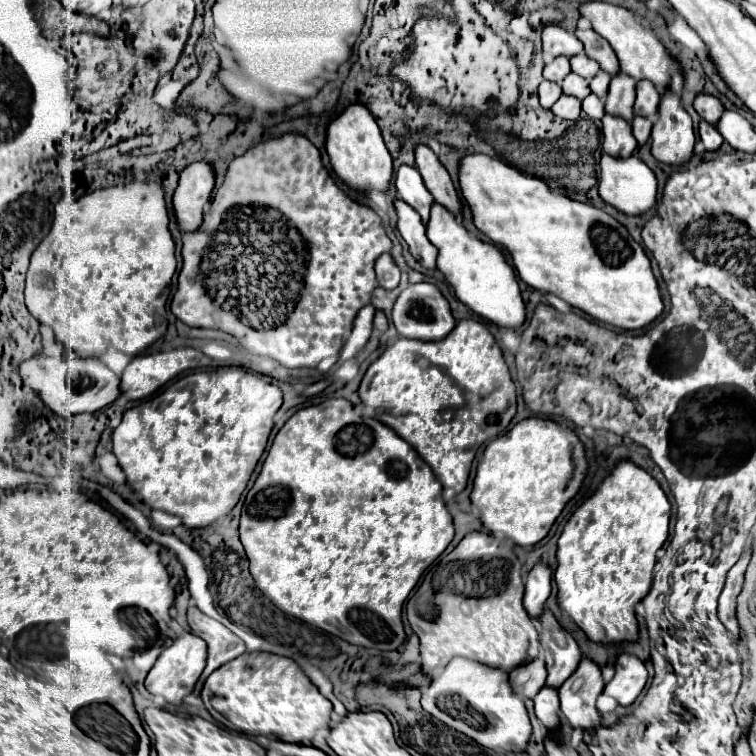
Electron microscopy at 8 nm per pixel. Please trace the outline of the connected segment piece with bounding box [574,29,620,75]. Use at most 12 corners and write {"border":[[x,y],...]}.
{"border":[[576,29],[590,59],[610,75],[618,73],[618,59],[606,39],[592,29]]}

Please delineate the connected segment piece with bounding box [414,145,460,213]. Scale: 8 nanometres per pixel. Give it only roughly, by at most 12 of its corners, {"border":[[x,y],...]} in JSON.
{"border":[[416,145],[416,169],[434,201],[460,211],[452,179],[428,145]]}

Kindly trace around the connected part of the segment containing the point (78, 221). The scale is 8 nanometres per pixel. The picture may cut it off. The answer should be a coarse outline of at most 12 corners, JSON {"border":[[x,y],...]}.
{"border":[[154,181],[68,209],[28,311],[80,357],[168,327],[176,243]]}

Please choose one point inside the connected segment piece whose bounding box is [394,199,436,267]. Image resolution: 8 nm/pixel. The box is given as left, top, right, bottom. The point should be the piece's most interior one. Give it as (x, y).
(410, 225)

